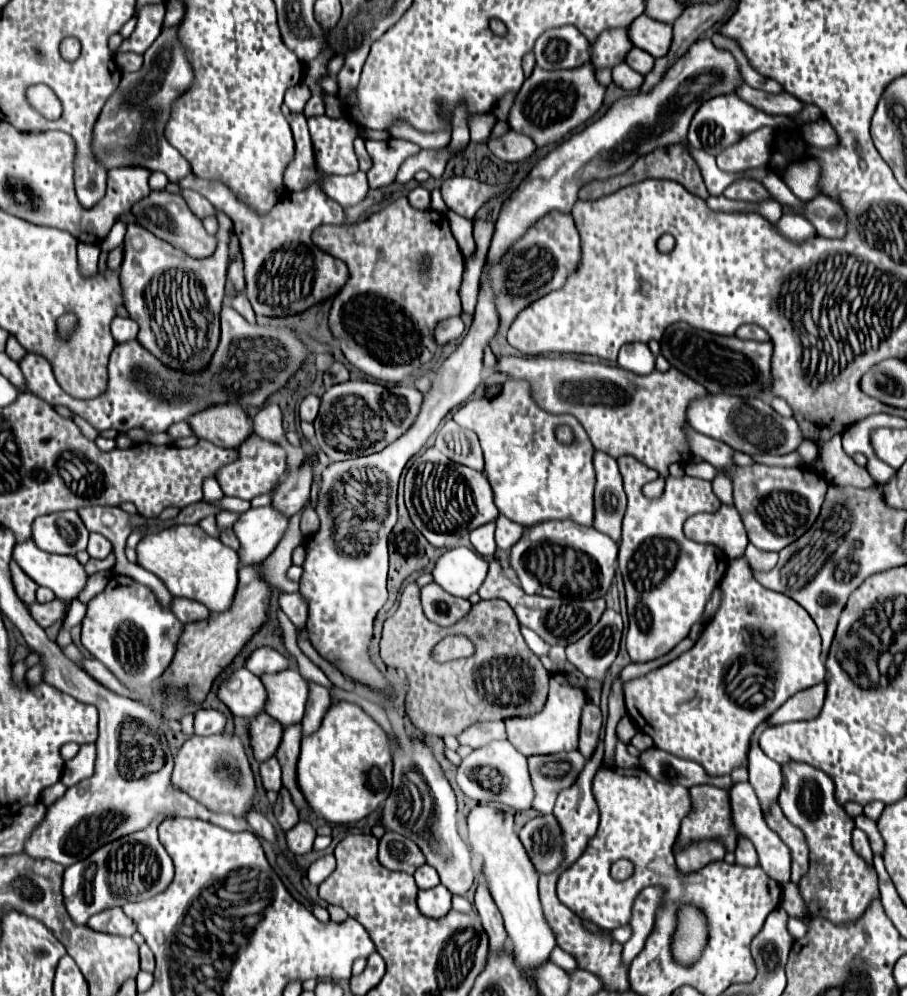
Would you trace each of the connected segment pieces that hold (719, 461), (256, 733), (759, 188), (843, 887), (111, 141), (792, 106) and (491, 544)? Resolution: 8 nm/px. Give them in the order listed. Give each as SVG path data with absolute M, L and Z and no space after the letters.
M693 429L689 431L689 445L697 455L703 457L703 461L711 463L717 469L717 475L713 479L713 483L717 485L717 489L713 487L715 495L721 499L721 503L733 505L733 495L729 493L733 483L731 483L729 475L735 469L733 467L735 465L735 461L733 461L735 451L729 445L725 445L725 443L721 443L717 439L711 439L707 435L701 435L701 433L693 431Z
M259 713L251 725L249 725L249 735L251 735L251 745L255 759L261 763L265 759L271 759L277 753L277 745L281 745L281 735L283 735L283 725L277 723L271 715Z
M741 177L737 181L733 181L723 195L727 199L737 199L737 201L749 201L749 203L759 203L759 201L767 201L773 199L773 195L765 189L763 183L759 183L757 179L751 177Z
M807 763L783 765L783 777L779 805L785 817L805 833L809 847L809 871L797 883L799 895L805 903L805 913L823 917L833 925L861 919L869 905L879 899L879 879L875 867L853 851L851 831L855 823L835 801L833 779Z
M177 23L161 31L155 43L145 51L145 63L137 73L123 73L117 91L105 103L95 127L93 151L105 167L149 167L151 171L163 171L171 183L177 183L191 173L183 155L165 139L165 125L169 121L171 107L195 79L195 71L187 59L187 49L179 39Z
M741 85L741 89L737 91L737 95L741 99L745 99L747 103L759 107L761 111L765 113L779 113L779 115L789 115L789 117L797 117L803 109L803 103L789 95L789 93L777 93L777 95L771 95L771 93L765 93L765 91L759 91L759 89L751 89L749 85Z
M487 523L483 527L477 527L471 531L471 543L475 547L477 553L481 553L483 557L491 557L495 553L495 539L493 539L493 531L495 531L495 523Z

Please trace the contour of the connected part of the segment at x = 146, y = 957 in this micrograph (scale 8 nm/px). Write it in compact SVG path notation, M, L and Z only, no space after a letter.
M145 943L141 945L141 969L145 969L145 971L155 969L155 957L153 957L153 953L149 951L149 947Z

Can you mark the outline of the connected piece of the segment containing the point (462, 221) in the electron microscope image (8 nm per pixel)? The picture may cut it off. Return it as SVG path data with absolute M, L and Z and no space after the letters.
M448 210L447 219L450 223L450 228L459 247L463 249L463 255L469 257L475 249L475 241L473 237L472 221L457 215L454 211Z

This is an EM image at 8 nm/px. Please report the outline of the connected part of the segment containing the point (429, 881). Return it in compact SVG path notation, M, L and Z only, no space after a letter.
M423 865L423 867L419 867L415 871L415 881L417 881L419 889L433 889L433 887L437 887L441 883L437 871L433 867L429 867L429 865Z

